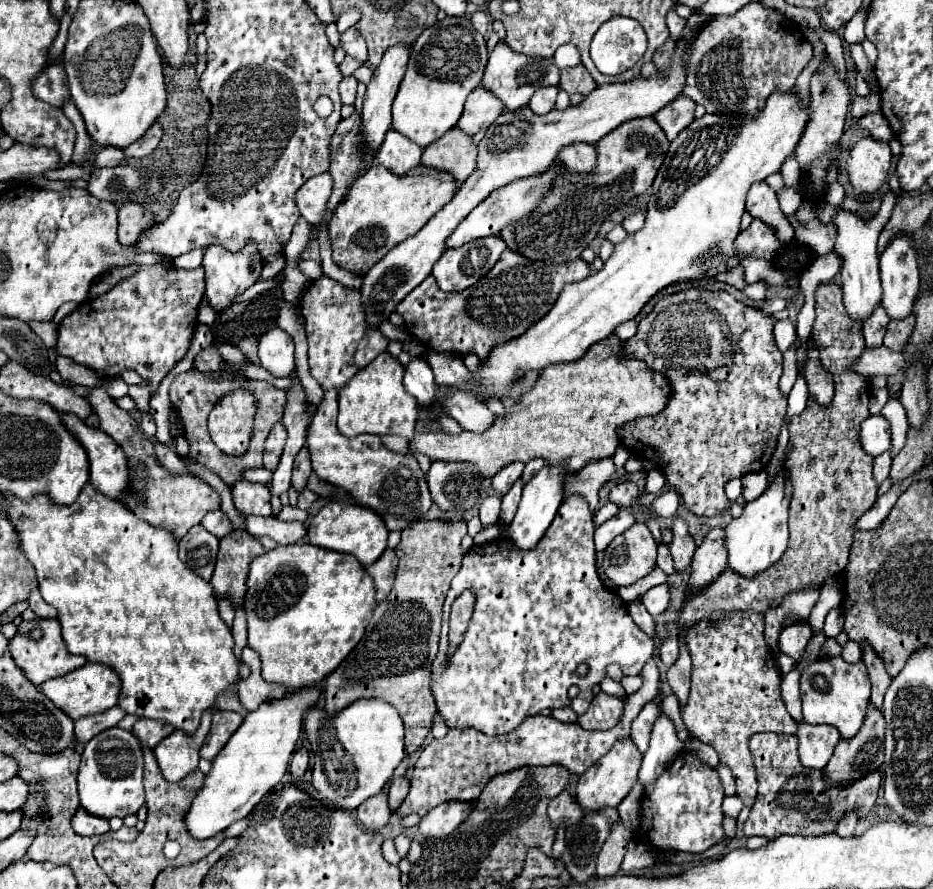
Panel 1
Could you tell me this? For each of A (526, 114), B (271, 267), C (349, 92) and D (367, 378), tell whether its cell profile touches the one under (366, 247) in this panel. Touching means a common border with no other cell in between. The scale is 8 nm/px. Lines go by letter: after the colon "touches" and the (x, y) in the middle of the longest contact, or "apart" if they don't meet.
A: touches (413, 234)
B: apart
C: apart
D: apart

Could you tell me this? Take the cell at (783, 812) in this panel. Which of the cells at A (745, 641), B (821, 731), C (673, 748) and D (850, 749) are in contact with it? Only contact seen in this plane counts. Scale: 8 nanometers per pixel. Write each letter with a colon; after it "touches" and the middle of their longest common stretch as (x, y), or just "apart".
A: touches (752, 758)
B: touches (799, 757)
C: apart
D: touches (847, 781)

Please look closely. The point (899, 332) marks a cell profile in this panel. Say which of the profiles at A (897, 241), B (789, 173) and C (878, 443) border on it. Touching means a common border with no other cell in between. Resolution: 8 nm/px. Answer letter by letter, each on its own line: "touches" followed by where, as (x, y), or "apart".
A: touches (901, 318)
B: apart
C: apart

